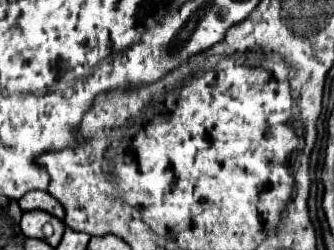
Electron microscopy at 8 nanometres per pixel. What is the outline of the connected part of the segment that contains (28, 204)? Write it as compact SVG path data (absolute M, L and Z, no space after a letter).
M33 190L27 192L27 194L19 200L19 206L21 206L21 210L35 210L35 208L45 210L45 212L61 218L61 220L63 220L63 216L65 216L63 206L59 206L59 202L55 202L55 198L51 198L51 194L39 192L39 190L37 190L37 192L33 192Z

